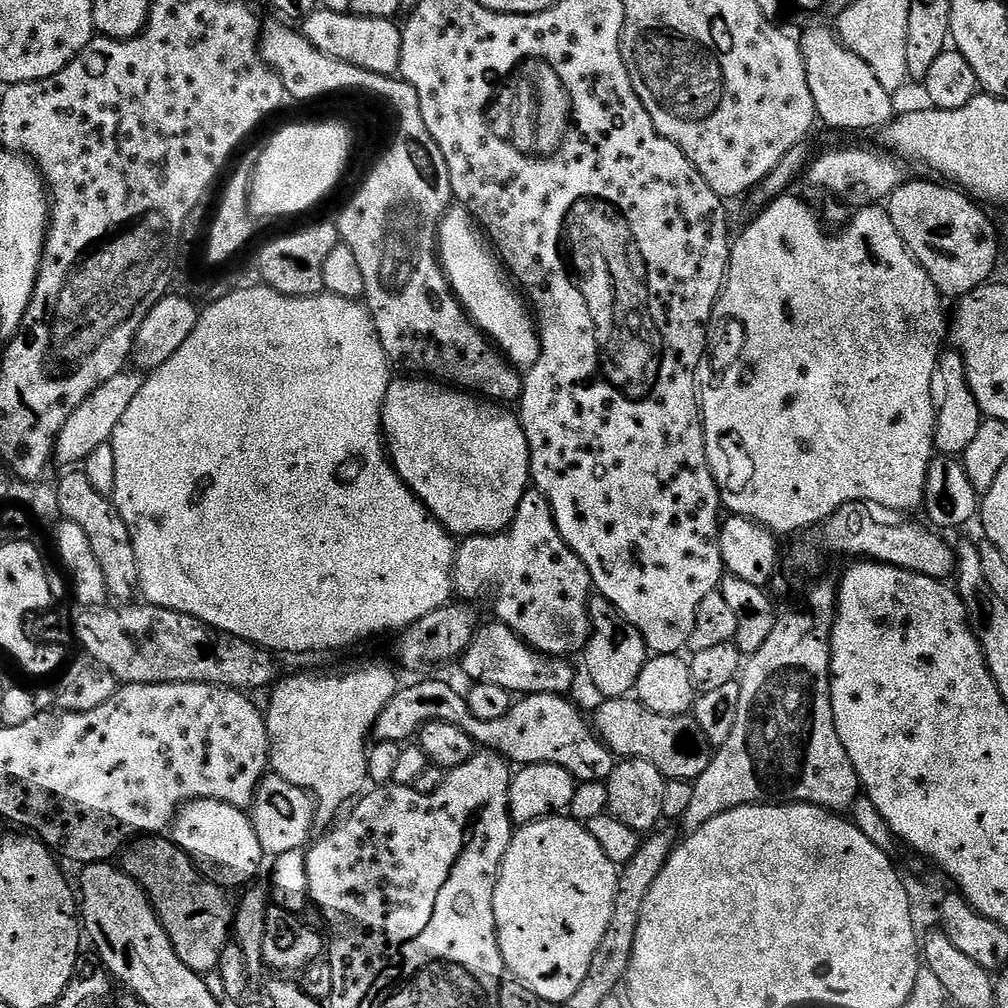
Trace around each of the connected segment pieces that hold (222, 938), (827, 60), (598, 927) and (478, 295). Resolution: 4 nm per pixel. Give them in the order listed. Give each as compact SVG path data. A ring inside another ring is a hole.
M159 835L137 839L123 853L122 868L144 888L182 962L199 974L217 971L222 950L234 932L234 904L224 897L225 889L207 880L171 839Z
M831 27L809 28L812 29L804 37L801 35L798 43L804 55L806 78L810 82L810 94L814 94L817 117L832 128L845 128L848 132L884 129L898 112L892 105L893 93L886 91L882 82L874 78L874 70L846 47Z
M568 814L543 816L513 831L512 841L500 867L494 890L494 918L498 930L498 946L502 950L505 969L517 978L545 1005L563 1006L578 994L578 986L586 982L586 974L594 962L602 938L610 926L616 901L618 868L606 858L606 850L590 834L587 823L573 820Z
M453 206L444 213L438 229L438 255L444 265L444 273L452 284L452 291L460 299L460 304L473 323L485 336L491 338L518 370L532 368L540 357L538 325L525 297L510 279L497 253L490 247L485 233L467 208Z

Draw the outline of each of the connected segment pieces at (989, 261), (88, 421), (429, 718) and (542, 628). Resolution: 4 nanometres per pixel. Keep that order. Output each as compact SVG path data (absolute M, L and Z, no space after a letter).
M911 180L892 191L891 196L887 197L886 207L902 242L926 270L926 274L930 274L940 295L945 298L959 298L970 294L978 286L989 283L993 279L992 271L996 268L996 259L1000 256L1000 240L996 237L996 228L992 225L991 218L980 209L983 207L971 195L955 187L943 188L942 185L931 184L928 180Z
M125 370L114 374L110 382L102 382L102 386L98 386L98 390L94 390L94 394L90 394L90 398L86 398L86 402L82 402L82 406L78 406L74 414L70 414L66 426L62 426L60 435L56 438L54 460L57 465L59 463L68 464L64 466L83 465L84 459L94 454L98 446L111 441L114 430L118 430L118 422L122 422L122 414L126 414L130 402L134 402L138 390L142 390L144 385L145 373L140 370L135 371Z
M420 680L409 688L401 687L392 701L382 710L377 719L374 736L386 742L408 742L421 728L430 722L450 722L458 726L481 749L503 754L513 765L553 764L562 766L581 784L586 782L607 782L616 769L618 757L600 739L593 721L580 713L576 704L568 701L567 695L559 696L549 692L524 694L513 703L506 718L484 722L472 716L468 697L444 680Z
M530 490L524 495L516 511L515 518L505 531L497 532L491 536L470 536L459 541L456 549L456 561L452 563L452 587L455 595L464 602L476 602L472 600L484 600L489 596L492 599L492 608L496 611L495 619L499 623L508 625L524 643L538 652L543 652L545 656L568 658L573 655L571 652L583 653L588 646L588 637L592 634L592 619L588 616L588 601L594 592L592 575L586 570L582 558L578 558L578 554L574 554L574 550L570 550L570 546L562 538L562 534L556 525L556 518L552 513L552 506L543 492Z

